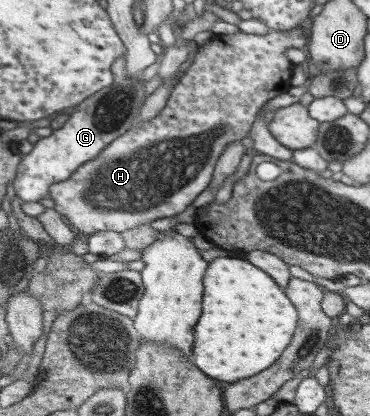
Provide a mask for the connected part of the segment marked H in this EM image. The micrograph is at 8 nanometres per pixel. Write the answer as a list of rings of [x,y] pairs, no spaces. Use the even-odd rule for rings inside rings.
[[[300,25],[281,32],[268,30],[267,34],[263,34],[263,36],[245,34],[243,32],[229,35],[213,33],[213,37],[207,44],[198,46],[193,63],[188,67],[189,71],[179,78],[179,82],[174,86],[165,107],[157,116],[148,122],[144,122],[145,125],[137,125],[134,130],[121,135],[120,138],[110,143],[101,154],[78,169],[77,173],[74,174],[70,180],[57,183],[51,187],[50,197],[54,200],[56,205],[55,210],[61,216],[65,216],[65,218],[80,231],[83,237],[95,234],[99,231],[117,231],[123,233],[129,229],[153,223],[153,221],[157,221],[157,219],[174,217],[179,213],[183,213],[187,207],[191,206],[197,196],[209,186],[211,176],[213,176],[213,171],[215,171],[215,163],[217,163],[217,158],[222,152],[222,149],[229,142],[245,139],[248,135],[248,131],[252,130],[252,125],[255,123],[257,116],[262,115],[262,111],[265,111],[265,103],[269,103],[269,99],[277,99],[277,95],[285,95],[285,92],[289,91],[290,87],[293,87],[292,77],[293,70],[296,69],[296,66],[293,64],[293,59],[289,59],[289,47],[304,50],[306,44],[307,38]]]

